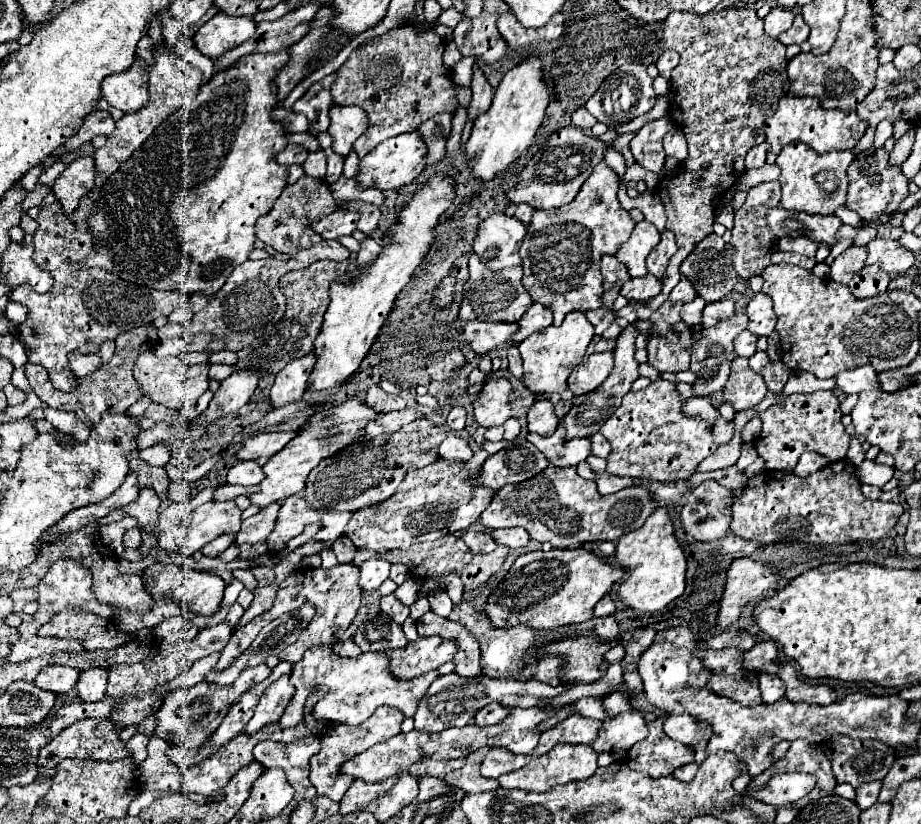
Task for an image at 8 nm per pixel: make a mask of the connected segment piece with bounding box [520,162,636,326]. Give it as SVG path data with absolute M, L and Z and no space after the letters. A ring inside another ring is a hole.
M600 162L570 204L558 210L534 210L532 214L532 222L520 246L524 268L522 286L530 292L534 302L552 310L554 326L560 326L568 312L587 312L602 305L600 260L604 254L616 254L630 238L636 224L630 212L618 202L618 186L618 174L606 162Z

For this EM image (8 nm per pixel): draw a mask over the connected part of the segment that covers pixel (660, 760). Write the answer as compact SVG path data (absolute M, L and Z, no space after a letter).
M660 720L648 722L648 738L628 750L628 766L650 778L670 776L676 768L694 762L694 750L666 738Z

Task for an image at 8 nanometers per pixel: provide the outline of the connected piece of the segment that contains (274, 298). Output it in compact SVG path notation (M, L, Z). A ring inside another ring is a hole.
M322 240L318 246L312 246L310 250L302 250L298 254L294 254L290 260L248 260L240 266L234 268L232 276L226 280L226 284L212 296L206 294L194 294L190 300L190 308L194 312L194 318L190 320L190 324L184 330L184 336L194 336L194 334L202 334L208 332L214 338L210 340L210 344L204 348L204 352L214 354L220 350L232 350L238 352L246 346L250 346L250 342L254 342L256 338L262 336L264 326L280 322L284 318L284 310L286 310L286 296L280 290L280 278L290 272L290 270L302 270L308 268L310 264L314 264L316 260L346 260L350 256L348 248L344 248L340 242L336 240Z

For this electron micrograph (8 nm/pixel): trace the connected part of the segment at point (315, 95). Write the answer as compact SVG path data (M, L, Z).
M336 72L322 78L320 82L312 84L308 88L308 92L292 106L294 112L300 112L308 118L310 134L314 134L314 136L318 136L320 132L326 132L328 126L330 126L328 112L330 112L330 106L332 106L330 88L334 84L334 78L336 78Z

